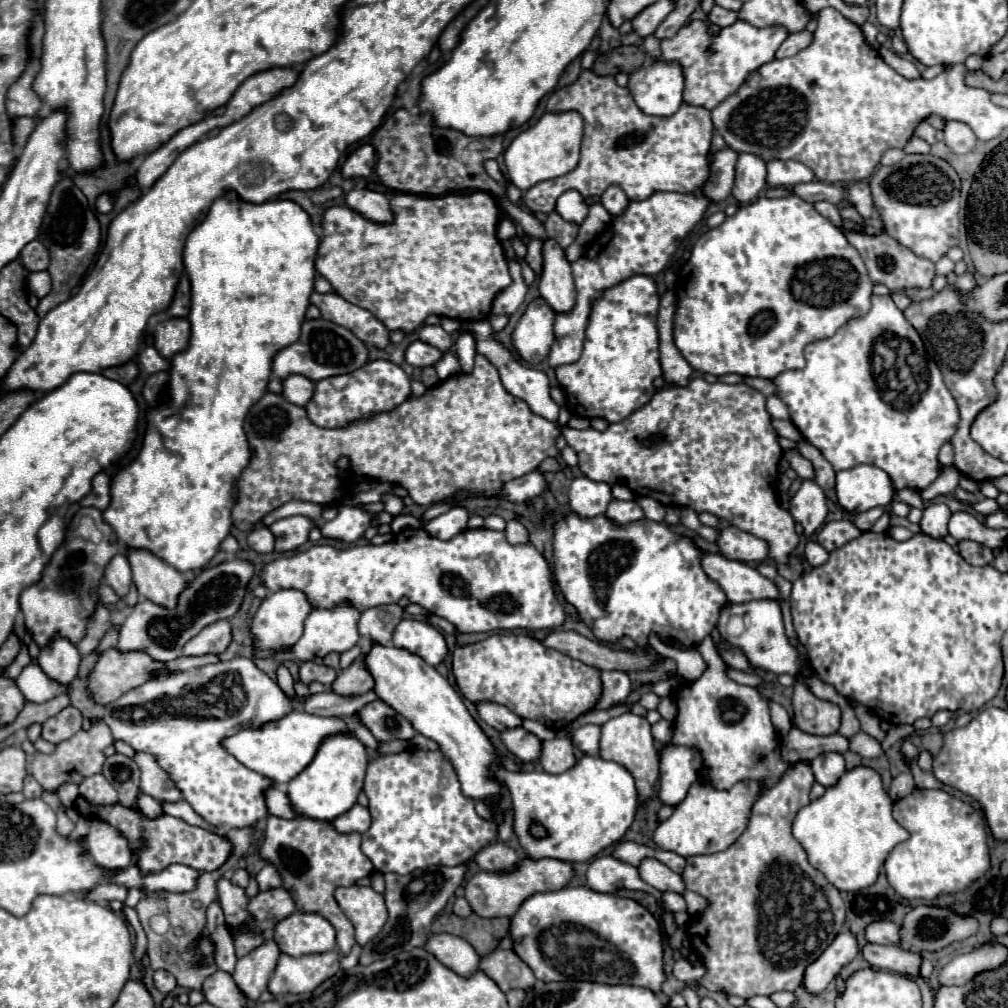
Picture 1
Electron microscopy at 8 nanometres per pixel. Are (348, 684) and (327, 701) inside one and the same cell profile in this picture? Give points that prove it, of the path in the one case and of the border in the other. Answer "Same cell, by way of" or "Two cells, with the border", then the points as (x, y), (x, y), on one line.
Two cells, with the border (330, 688), (332, 689), (332, 692), (335, 692), (336, 694), (345, 697), (361, 696), (365, 693), (373, 691)

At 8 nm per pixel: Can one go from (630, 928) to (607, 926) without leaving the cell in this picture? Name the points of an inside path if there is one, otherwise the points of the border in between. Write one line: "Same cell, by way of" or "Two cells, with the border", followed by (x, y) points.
Same cell, by way of (619, 925)

